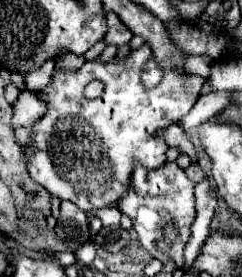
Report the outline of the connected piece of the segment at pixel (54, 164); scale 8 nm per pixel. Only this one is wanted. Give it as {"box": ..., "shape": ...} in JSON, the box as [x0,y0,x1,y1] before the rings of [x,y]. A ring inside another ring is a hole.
{"box":[24,43,204,213],"shape":[[[144,43],[122,61],[92,59],[76,71],[56,69],[50,85],[36,91],[46,103],[46,113],[42,121],[32,127],[30,143],[24,147],[24,159],[28,175],[46,187],[52,197],[72,201],[86,213],[102,207],[118,207],[118,199],[122,199],[126,187],[130,187],[134,163],[166,163],[168,145],[160,141],[156,133],[188,115],[200,95],[204,77],[168,71],[156,89],[144,91],[140,85],[140,67],[148,57],[150,51]],[[94,79],[104,83],[104,93],[88,101],[82,97],[82,91]]]}

